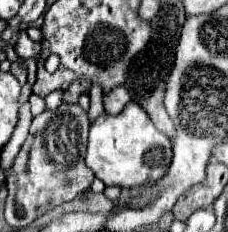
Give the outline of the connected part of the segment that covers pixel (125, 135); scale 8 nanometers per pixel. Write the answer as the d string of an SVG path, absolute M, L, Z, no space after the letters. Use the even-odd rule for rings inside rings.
M130 102L118 116L102 114L90 126L86 166L100 178L106 186L118 186L122 190L136 190L158 182L170 168L172 142L168 136L156 130L148 114Z

